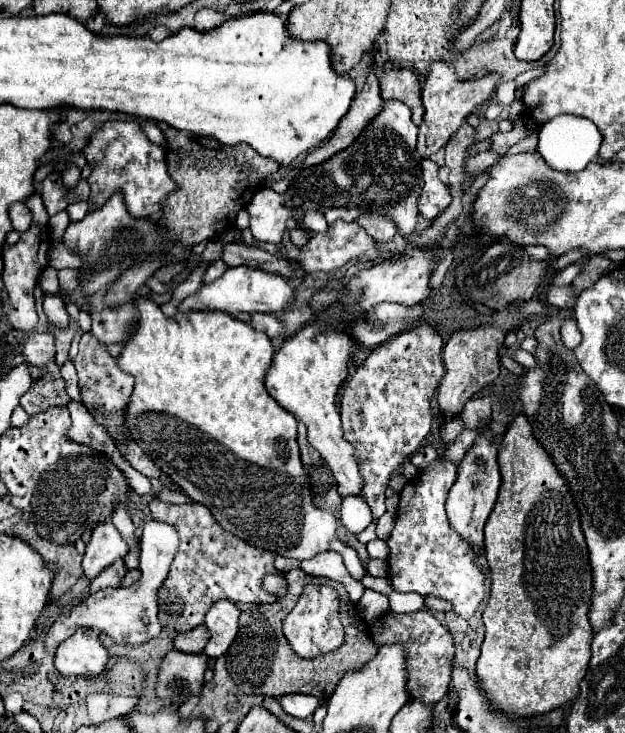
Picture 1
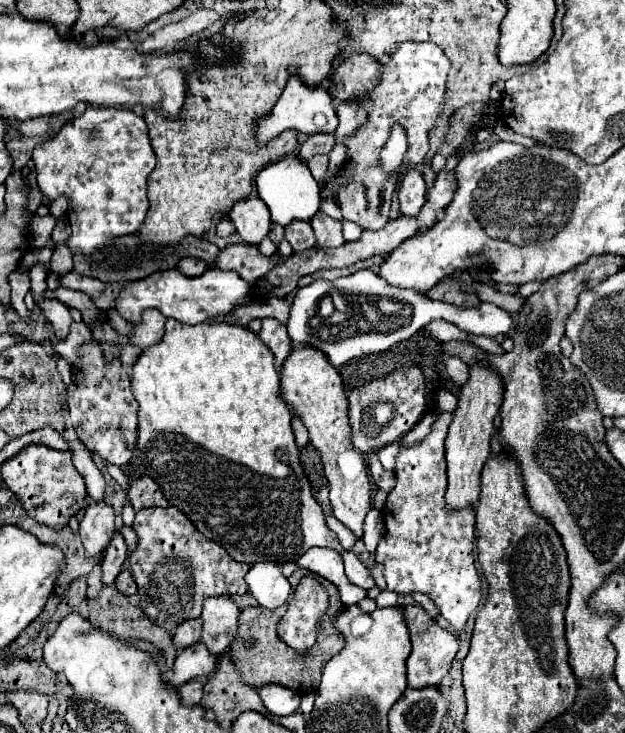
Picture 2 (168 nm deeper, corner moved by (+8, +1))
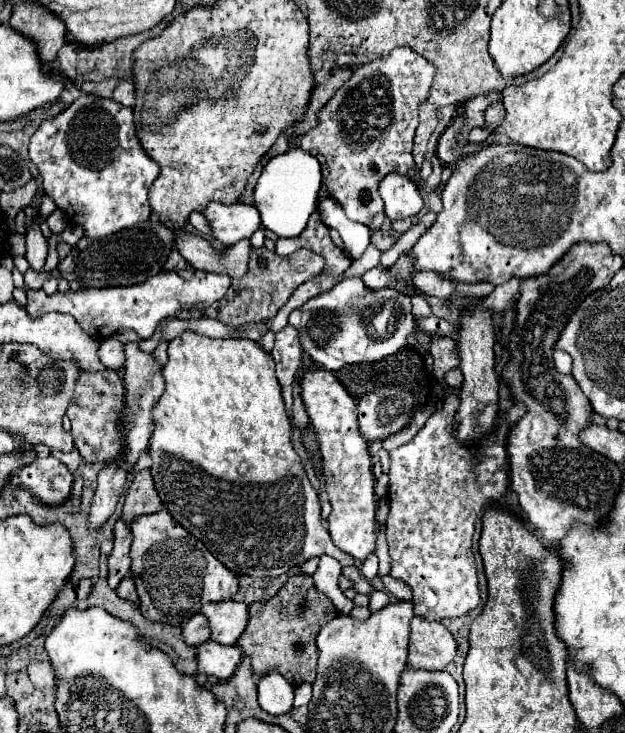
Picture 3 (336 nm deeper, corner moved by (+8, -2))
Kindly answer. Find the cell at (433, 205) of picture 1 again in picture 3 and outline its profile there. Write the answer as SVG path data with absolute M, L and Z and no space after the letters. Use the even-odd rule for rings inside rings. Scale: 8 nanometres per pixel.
M389 173L379 183L379 195L385 203L385 215L389 219L407 219L419 213L423 199L419 189L409 177Z

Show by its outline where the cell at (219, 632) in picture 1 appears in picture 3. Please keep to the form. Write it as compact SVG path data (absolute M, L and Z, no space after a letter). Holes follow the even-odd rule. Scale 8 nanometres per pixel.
M219 601L207 603L201 613L207 617L211 627L211 639L223 645L235 645L247 627L249 615L247 605L241 601Z

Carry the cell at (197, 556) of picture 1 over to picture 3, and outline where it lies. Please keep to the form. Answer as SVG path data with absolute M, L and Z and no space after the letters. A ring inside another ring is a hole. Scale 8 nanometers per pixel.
M157 511L151 515L139 515L131 523L131 577L139 593L139 609L145 619L157 623L181 625L207 603L231 599L239 585L237 577L223 567L205 545L187 533L169 511Z

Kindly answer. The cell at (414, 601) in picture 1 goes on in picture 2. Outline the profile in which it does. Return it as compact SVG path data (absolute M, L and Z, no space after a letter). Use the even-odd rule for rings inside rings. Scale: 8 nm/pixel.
M383 590L379 596L377 596L377 606L379 608L387 608L387 606L397 606L399 602L397 602L397 594L395 592L391 592L391 590Z

